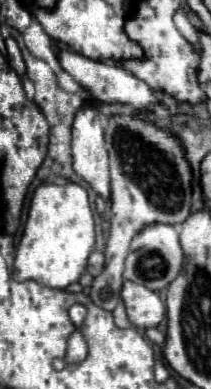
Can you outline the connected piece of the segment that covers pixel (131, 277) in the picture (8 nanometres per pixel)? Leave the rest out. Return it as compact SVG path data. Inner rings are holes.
M151 223L145 225L133 239L131 243L131 253L125 259L125 271L123 277L127 281L145 285L151 291L165 289L181 271L183 267L183 251L179 245L179 233L175 225L169 223Z

